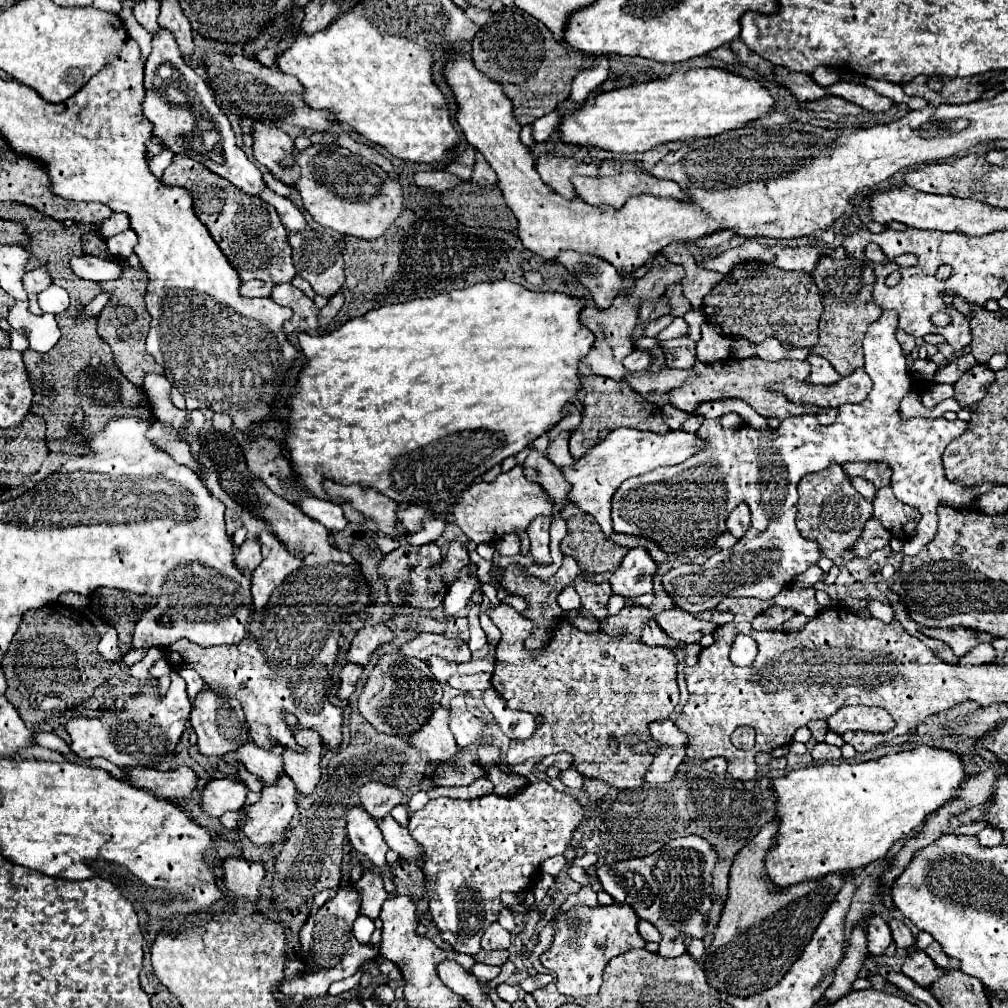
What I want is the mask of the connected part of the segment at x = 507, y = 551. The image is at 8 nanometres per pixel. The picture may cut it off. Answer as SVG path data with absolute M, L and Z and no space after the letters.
M505 535L502 539L496 541L496 551L500 555L516 555L516 553L520 553L520 537Z

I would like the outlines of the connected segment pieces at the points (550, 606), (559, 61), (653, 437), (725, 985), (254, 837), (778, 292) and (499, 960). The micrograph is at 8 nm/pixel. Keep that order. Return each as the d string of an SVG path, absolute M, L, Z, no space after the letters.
M564 557L562 567L560 567L548 581L542 581L526 575L526 569L520 567L520 565L508 565L508 567L504 569L504 575L502 575L502 581L500 581L502 589L504 589L508 595L518 595L518 597L522 597L522 599L526 601L526 611L524 611L522 615L524 615L526 619L530 619L530 621L536 625L534 631L532 631L532 635L524 641L524 647L526 647L526 649L538 649L538 647L542 647L542 645L546 645L546 643L550 641L548 631L552 629L552 625L558 623L558 619L560 619L560 615L562 615L562 609L558 607L556 597L558 597L558 593L560 593L564 587L574 585L574 579L576 579L578 571L580 571L580 569L578 569L578 563L576 563L576 559L572 559L572 557Z
M514 5L504 7L488 19L472 41L474 65L502 85L504 93L514 105L514 117L520 125L530 125L538 117L554 111L556 105L570 97L572 81L582 71L582 53L566 51L540 23Z
M614 429L604 441L594 445L584 457L576 459L574 465L560 469L564 473L564 479L572 487L566 499L572 505L580 507L584 513L590 513L600 523L604 537L608 539L612 535L610 499L620 487L620 483L626 481L628 477L644 475L660 465L682 463L684 459L692 457L700 447L704 447L704 443L696 439L694 433L686 433L686 431L668 431L666 435L660 435L638 429Z
M770 821L736 853L730 867L728 899L718 927L714 929L712 945L702 959L708 985L720 993L750 997L780 983L792 963L802 955L846 879L846 875L828 875L828 879L770 891L770 885L764 879L764 855L768 853L774 835L776 821Z
M280 773L276 785L264 785L260 801L246 811L242 831L254 845L280 845L286 841L286 831L294 811L296 787L286 773Z
M760 261L740 263L704 297L706 323L718 325L730 339L744 337L750 343L760 343L768 337L778 337L778 341L792 347L814 347L818 341L822 299L810 279L804 271L784 271Z
M532 781L512 797L498 797L492 793L472 801L448 797L430 799L424 809L412 813L408 829L424 851L422 871L426 877L426 893L430 897L430 913L440 929L442 941L448 943L456 953L474 957L478 963L502 967L508 961L508 953L490 953L480 947L482 933L496 921L498 911L504 909L500 895L504 891L522 893L530 889L536 875L540 875L542 861L566 851L582 819L584 815L580 803L570 795L558 793L546 781Z

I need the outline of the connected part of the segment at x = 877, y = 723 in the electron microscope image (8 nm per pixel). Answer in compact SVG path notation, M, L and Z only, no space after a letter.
M842 707L828 717L830 731L844 735L846 731L886 733L892 729L892 717L880 707Z

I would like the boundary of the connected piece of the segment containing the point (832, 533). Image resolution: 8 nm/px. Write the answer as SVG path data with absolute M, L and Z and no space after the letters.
M830 463L830 467L808 473L798 483L798 515L796 527L804 539L816 539L820 553L828 559L840 557L844 551L852 549L854 541L860 537L864 523L872 517L872 503L860 497L860 493L848 483L844 469L838 463Z

